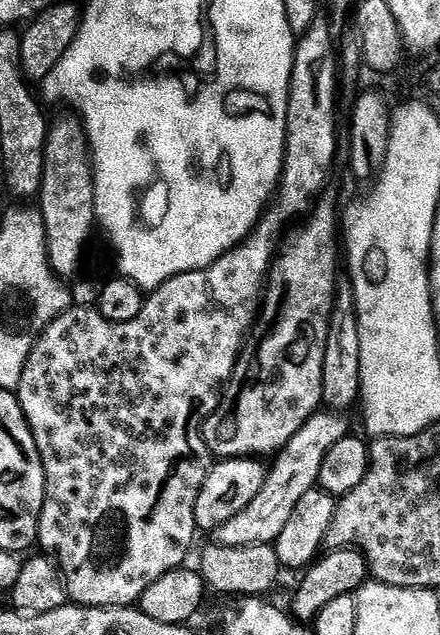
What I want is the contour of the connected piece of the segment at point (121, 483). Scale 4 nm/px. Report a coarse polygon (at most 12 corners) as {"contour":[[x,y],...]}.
{"contour":[[298,37],[277,199],[129,322],[68,308],[17,395],[82,607],[184,567],[219,408],[335,160]]}

